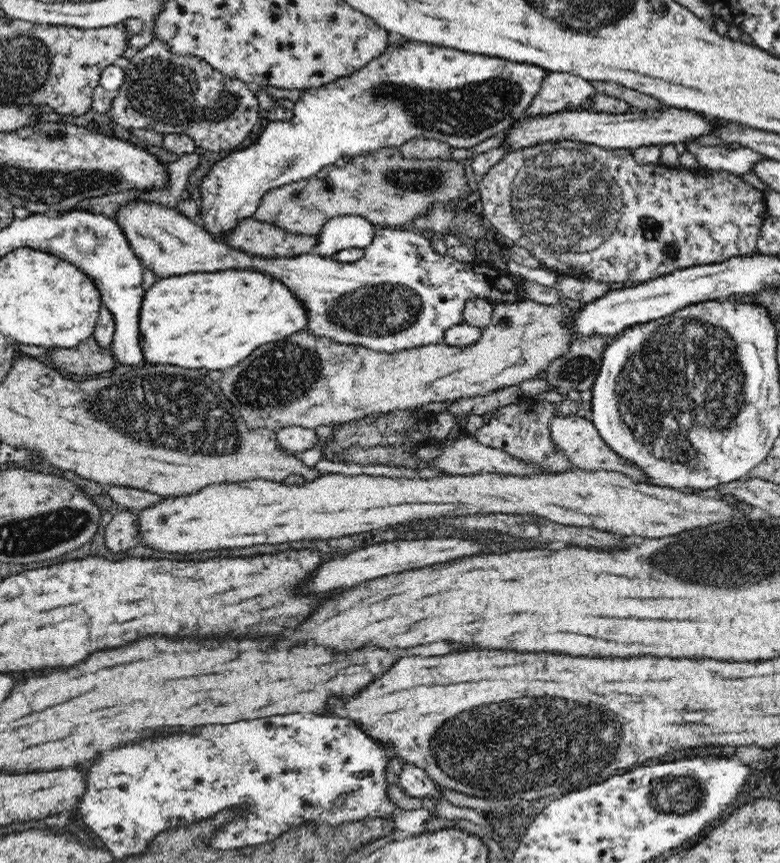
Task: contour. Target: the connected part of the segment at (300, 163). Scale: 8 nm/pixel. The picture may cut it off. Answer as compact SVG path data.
M416 41L390 45L358 72L318 88L304 89L300 99L294 102L290 121L273 119L253 145L236 150L216 162L199 186L202 197L199 215L204 230L221 240L242 218L253 216L261 199L270 190L318 176L322 168L341 163L343 156L364 156L382 148L400 148L412 138L436 140L458 149L473 148L502 134L516 120L524 118L525 110L540 92L542 81L548 73L546 69L530 63L512 62Z

